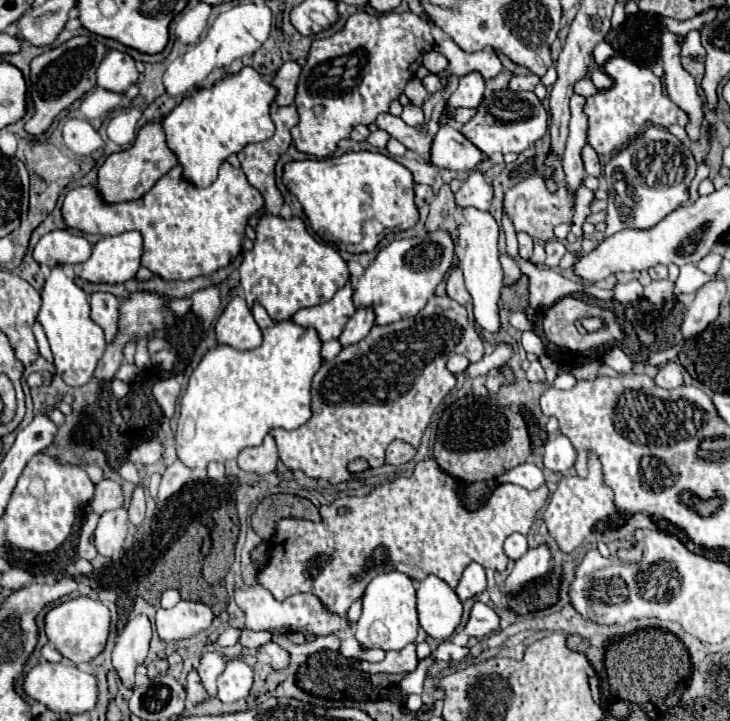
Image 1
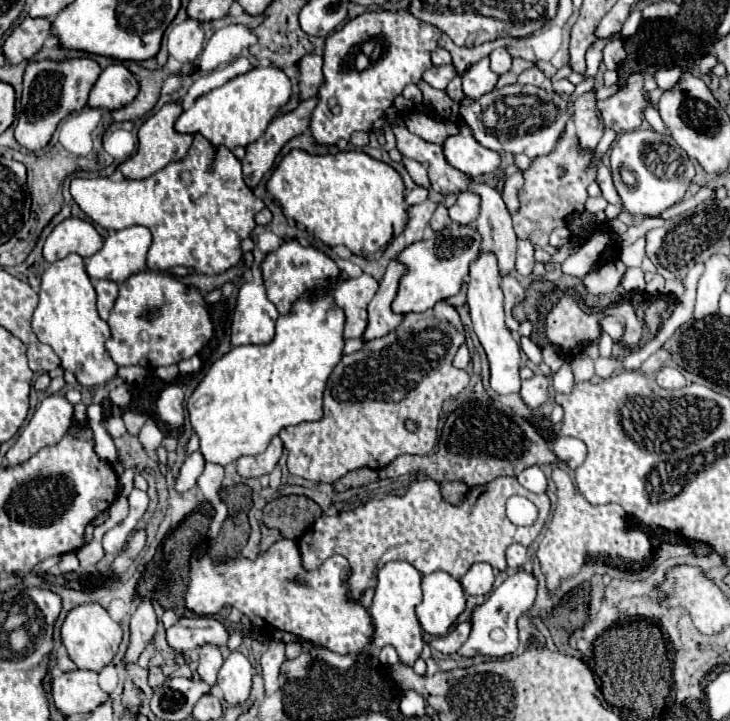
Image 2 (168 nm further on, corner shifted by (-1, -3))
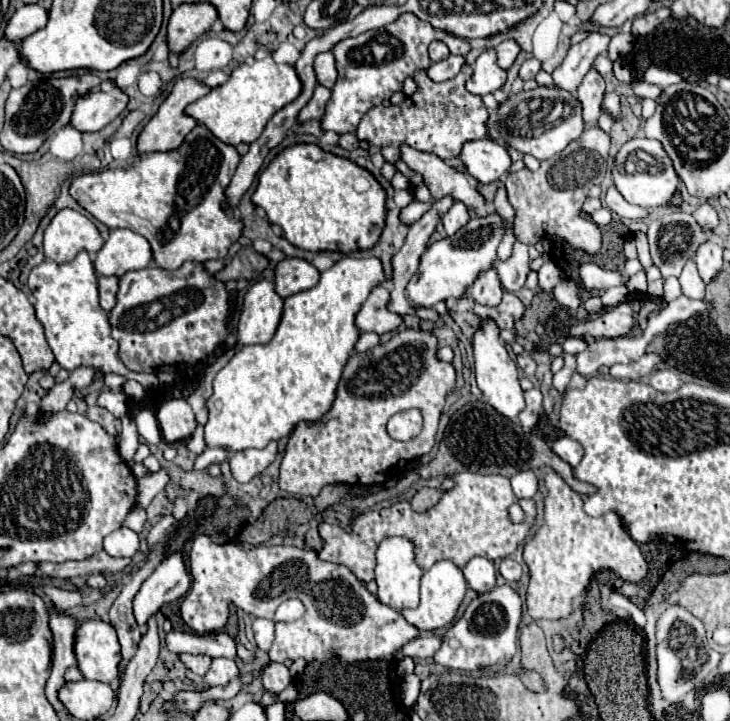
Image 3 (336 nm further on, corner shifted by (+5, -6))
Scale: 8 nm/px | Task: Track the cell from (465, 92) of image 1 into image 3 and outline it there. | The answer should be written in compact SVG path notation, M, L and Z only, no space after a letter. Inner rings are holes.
M485 49L473 63L473 75L467 81L467 89L473 95L487 95L501 89L507 81L507 71L497 65L495 49Z

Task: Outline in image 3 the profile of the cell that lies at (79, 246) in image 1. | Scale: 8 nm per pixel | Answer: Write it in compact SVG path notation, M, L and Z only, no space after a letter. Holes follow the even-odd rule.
M61 209L45 231L45 259L65 263L73 261L79 251L95 255L103 237L89 217L73 209Z

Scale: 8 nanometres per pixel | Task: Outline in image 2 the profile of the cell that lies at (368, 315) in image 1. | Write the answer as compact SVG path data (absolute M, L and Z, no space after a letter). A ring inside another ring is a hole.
M391 260L387 266L387 272L385 272L385 278L379 284L375 298L369 302L369 308L367 308L369 320L367 320L367 328L361 336L365 342L387 336L403 320L401 314L391 312L391 298L395 298L395 286L399 284L399 274L403 274L403 266L399 266L399 262L395 262L395 260Z

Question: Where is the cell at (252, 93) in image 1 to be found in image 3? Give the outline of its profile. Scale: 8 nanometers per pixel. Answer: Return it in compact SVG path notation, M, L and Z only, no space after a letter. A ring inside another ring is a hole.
M265 57L261 61L255 61L253 65L241 63L239 67L235 67L227 83L211 89L205 97L191 103L185 111L199 123L203 123L223 143L253 143L265 129L267 121L279 109L297 99L301 87L301 79L293 65L279 65L271 57Z

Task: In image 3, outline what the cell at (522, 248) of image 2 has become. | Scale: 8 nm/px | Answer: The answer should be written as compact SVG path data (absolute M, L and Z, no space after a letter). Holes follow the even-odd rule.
M515 241L511 259L497 263L497 275L499 275L501 287L505 291L517 293L525 285L527 273L529 273L528 246L521 241Z

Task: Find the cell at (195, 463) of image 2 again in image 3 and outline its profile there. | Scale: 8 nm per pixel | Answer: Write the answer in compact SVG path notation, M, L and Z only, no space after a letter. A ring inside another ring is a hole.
M209 447L209 449L205 449L205 451L197 457L195 469L205 469L205 467L209 467L209 465L213 465L213 463L221 463L221 461L227 459L227 457L229 457L229 451L221 449L221 447Z

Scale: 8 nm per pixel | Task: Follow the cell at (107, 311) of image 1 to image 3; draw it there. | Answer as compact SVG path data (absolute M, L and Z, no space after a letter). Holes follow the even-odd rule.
M99 275L99 301L101 301L101 307L105 311L111 311L113 309L117 289L119 289L119 279L115 275L113 277Z

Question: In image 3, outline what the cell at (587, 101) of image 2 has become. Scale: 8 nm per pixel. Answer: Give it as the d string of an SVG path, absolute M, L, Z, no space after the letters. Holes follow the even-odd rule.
M591 67L577 89L577 99L583 105L583 117L587 127L593 127L597 123L603 95L605 95L605 79L597 73L595 67Z

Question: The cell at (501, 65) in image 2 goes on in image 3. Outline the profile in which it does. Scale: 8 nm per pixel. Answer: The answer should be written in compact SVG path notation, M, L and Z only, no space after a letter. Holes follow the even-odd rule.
M507 39L507 41L499 43L495 49L497 49L499 65L501 65L503 69L509 69L509 67L513 65L513 61L517 59L519 51L521 51L521 47L519 47L519 43L517 43L515 39Z

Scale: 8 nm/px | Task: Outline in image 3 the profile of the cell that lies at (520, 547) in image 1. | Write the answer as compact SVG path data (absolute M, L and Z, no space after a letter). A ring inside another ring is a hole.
M507 557L507 559L501 559L501 563L499 563L499 573L501 573L501 577L503 577L507 583L515 583L515 581L521 579L523 569L521 569L521 565L519 565L515 559Z

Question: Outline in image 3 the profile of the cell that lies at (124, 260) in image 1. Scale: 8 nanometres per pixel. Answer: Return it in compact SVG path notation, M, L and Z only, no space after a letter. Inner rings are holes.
M113 229L105 245L99 249L95 269L101 275L125 275L133 269L145 269L153 263L153 253L145 237L131 229Z

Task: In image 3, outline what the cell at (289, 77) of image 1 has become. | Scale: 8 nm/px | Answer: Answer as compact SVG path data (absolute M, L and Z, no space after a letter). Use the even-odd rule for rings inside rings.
M331 51L319 53L315 59L315 73L317 81L325 87L333 87L337 81L337 69L335 69L335 57Z

